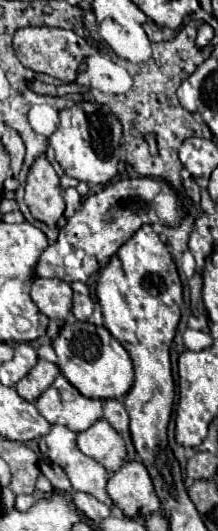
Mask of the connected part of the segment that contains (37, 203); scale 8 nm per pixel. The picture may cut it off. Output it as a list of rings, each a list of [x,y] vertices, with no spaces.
[[[41,156],[27,176],[27,206],[35,220],[55,228],[65,212],[65,200],[51,162]]]

